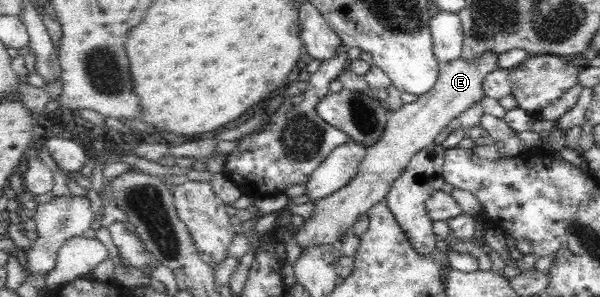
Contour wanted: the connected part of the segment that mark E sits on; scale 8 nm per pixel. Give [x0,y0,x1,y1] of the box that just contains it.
[292,52,499,248]

